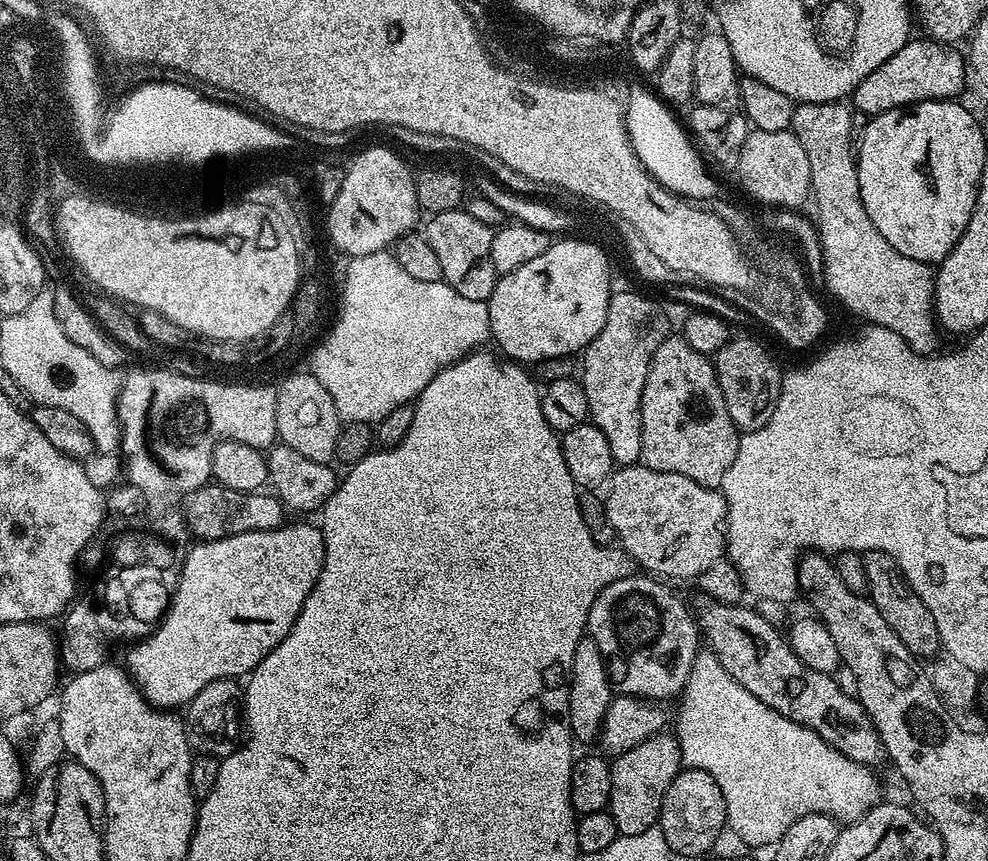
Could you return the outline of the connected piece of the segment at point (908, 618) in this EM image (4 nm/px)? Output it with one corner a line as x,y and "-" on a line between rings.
870,550
863,553
863,557
868,579
868,592
878,614
882,614
882,618
886,618
886,622
894,630
894,634
898,634
902,646
906,646
906,650
911,656
925,658
924,656
933,655
932,657
935,657
937,655
935,652
939,653
942,645
938,626
934,626
934,614
930,614
930,610
926,610
926,602
922,602
922,598
918,598
918,594
904,577
904,572
898,566
898,562
894,562
894,558
890,558
890,554
886,554
882,550

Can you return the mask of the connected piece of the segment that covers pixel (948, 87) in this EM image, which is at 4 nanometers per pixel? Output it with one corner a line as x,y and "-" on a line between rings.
927,38
909,39
907,44
902,45
891,58
878,70
866,74
862,82
852,89
850,104
855,111
865,112
867,116
880,116
891,108
906,108
909,104
921,104
923,100
952,100
964,88
964,68
966,72
966,60
959,56
955,47
942,44

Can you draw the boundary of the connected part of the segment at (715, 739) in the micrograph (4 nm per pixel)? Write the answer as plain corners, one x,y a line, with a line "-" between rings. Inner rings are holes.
711,650
697,655
684,684
682,699
678,739
683,767
706,770
718,782
718,790
722,790
726,802
727,827
738,835
749,832
760,840
778,842
794,822
811,812
832,816
837,822
855,822
881,799
880,784
869,765
854,762
828,745
814,730
778,714
766,702
758,702
750,690
726,674

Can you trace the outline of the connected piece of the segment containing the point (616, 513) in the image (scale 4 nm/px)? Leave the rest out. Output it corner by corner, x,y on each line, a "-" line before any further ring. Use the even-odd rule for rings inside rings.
640,462
617,467
610,477
610,483
607,485
606,491
608,491
608,496
606,495
606,499
604,500
604,511
608,513
608,524
614,526
619,547
623,549
623,551
629,552
633,560
636,561
637,565
639,565
645,573
655,574
660,578
673,576
676,580
688,580
691,576
692,579
698,578
705,570
710,566
714,566
725,555
728,542
728,504
724,500
723,491
702,486
682,474
659,472
653,468
646,468
643,463

